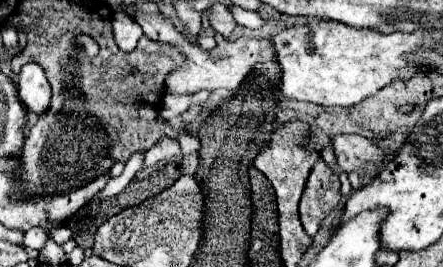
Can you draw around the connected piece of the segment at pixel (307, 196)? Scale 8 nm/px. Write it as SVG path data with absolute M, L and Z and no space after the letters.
M319 158L313 166L313 172L305 184L301 202L299 202L299 216L305 232L315 236L321 222L337 208L341 202L341 184L339 178L327 168L327 164Z

